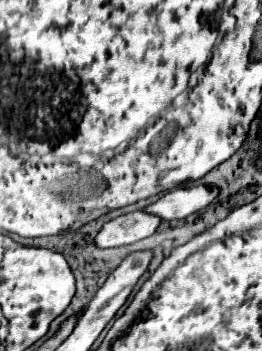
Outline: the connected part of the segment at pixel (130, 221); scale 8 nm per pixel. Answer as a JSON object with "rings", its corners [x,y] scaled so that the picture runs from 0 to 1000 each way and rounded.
{"rings":[[[542,601],[473,607],[397,635],[382,664],[366,670],[366,698],[382,698],[382,709],[496,698],[550,675],[573,675],[603,652],[603,641],[611,641],[611,624],[588,613],[565,613]]]}

